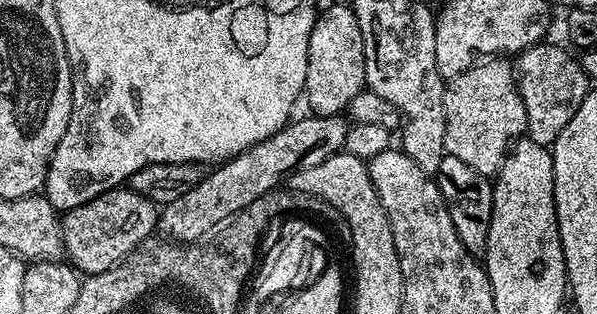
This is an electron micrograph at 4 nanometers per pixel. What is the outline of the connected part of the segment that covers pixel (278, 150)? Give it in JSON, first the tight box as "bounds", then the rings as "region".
{"bounds":[157,115,351,244],"region":[[[307,115],[308,118],[293,119],[276,134],[264,142],[241,152],[233,159],[221,163],[209,171],[202,181],[181,194],[174,202],[168,202],[161,209],[157,231],[174,242],[192,244],[201,236],[206,236],[225,218],[247,208],[256,198],[277,189],[282,180],[301,168],[314,166],[335,153],[346,144],[351,121],[347,115],[334,116]]]}

